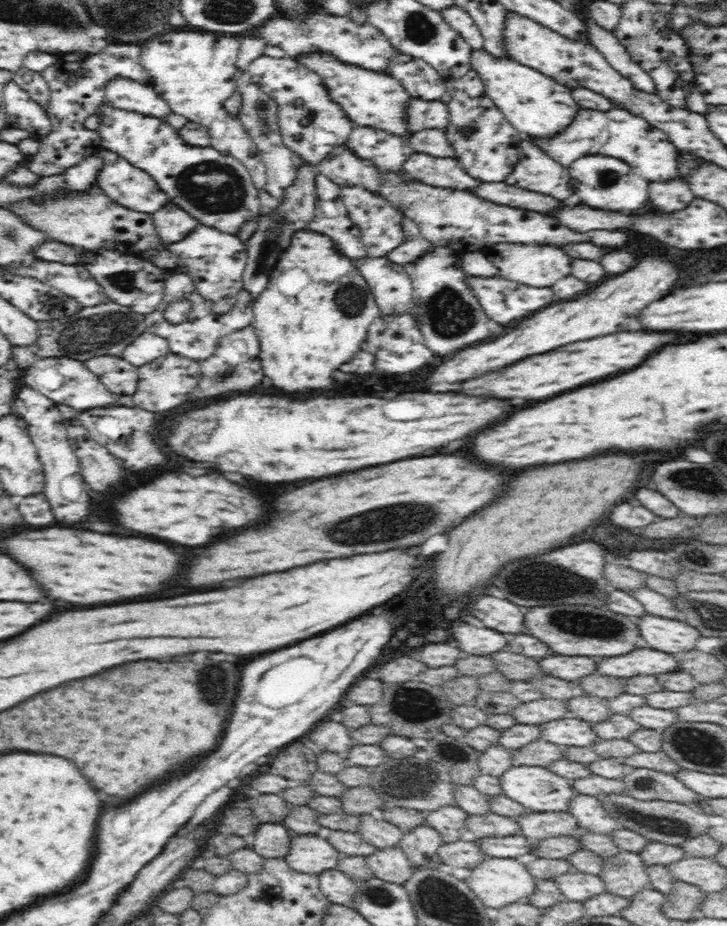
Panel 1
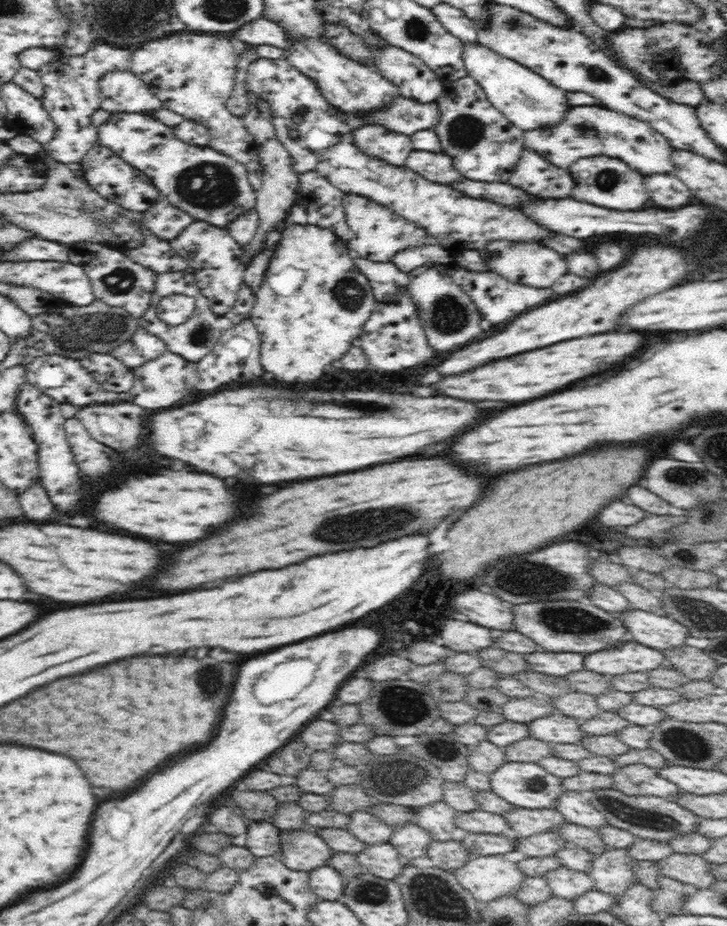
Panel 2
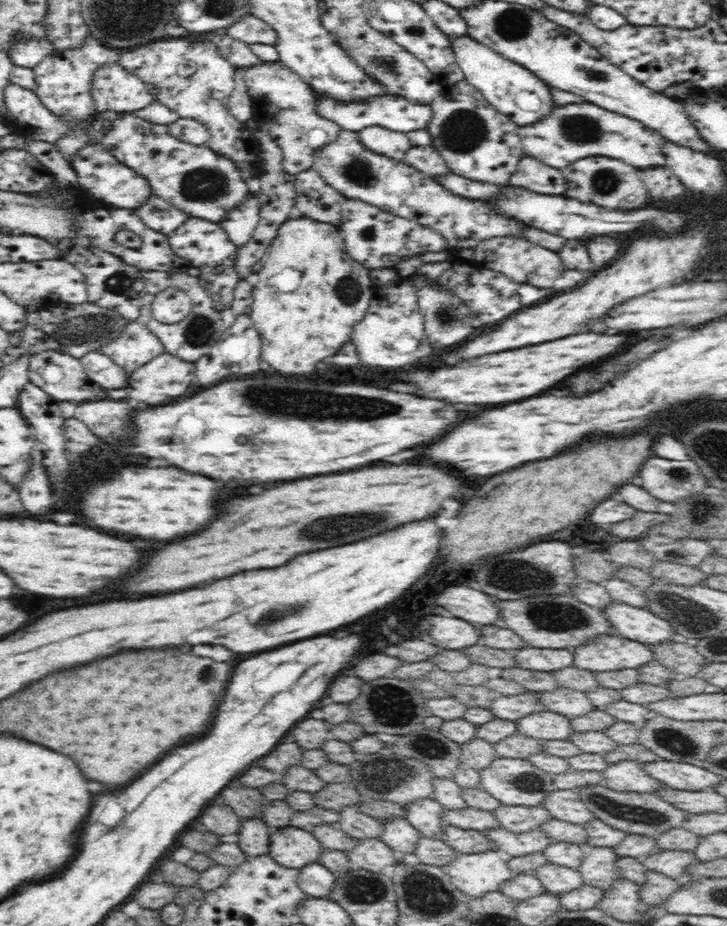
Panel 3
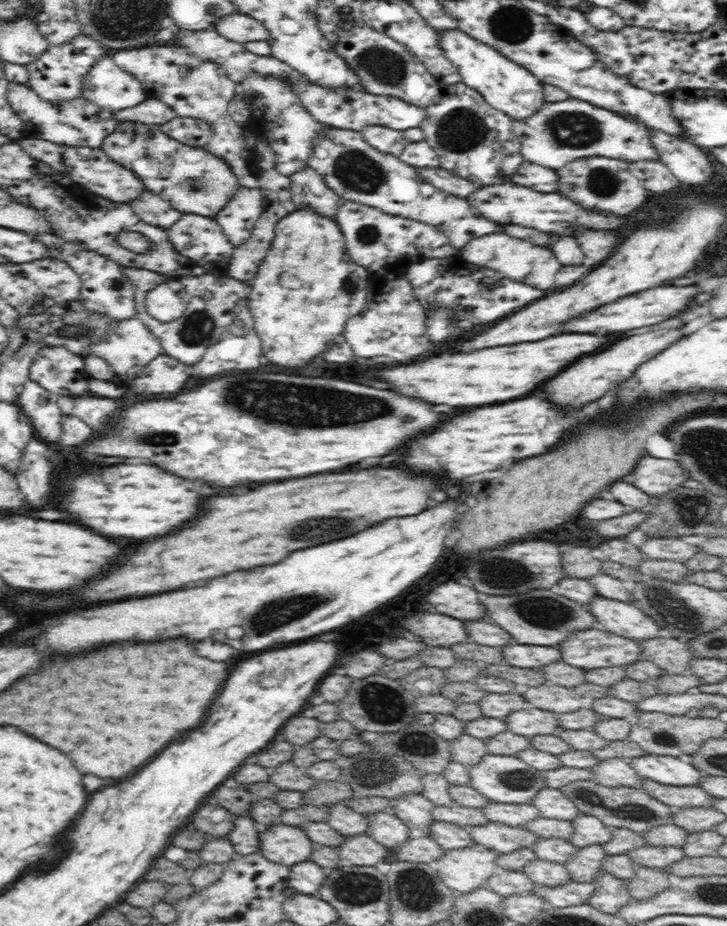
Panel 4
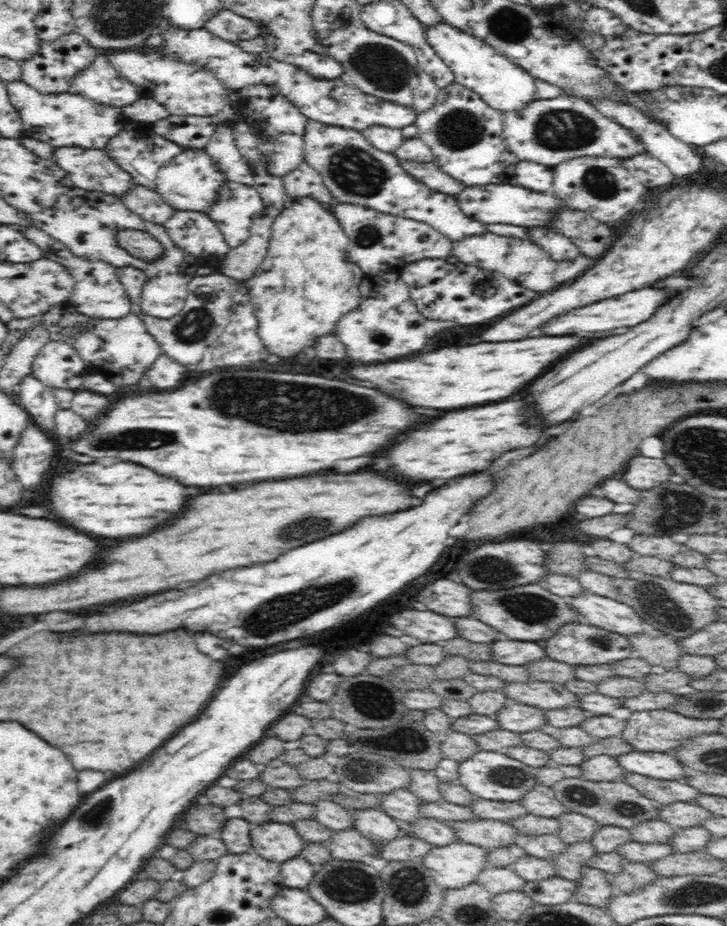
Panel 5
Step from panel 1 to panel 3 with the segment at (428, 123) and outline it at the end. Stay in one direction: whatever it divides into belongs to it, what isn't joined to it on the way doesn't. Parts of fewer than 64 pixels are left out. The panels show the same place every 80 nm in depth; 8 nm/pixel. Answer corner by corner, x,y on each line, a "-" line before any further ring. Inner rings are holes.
317,95
318,116
334,121
344,130
358,132
368,126
382,126
396,132
407,133
413,130
425,129
433,117
432,107
425,104
414,104
402,96
380,95
366,99
365,101
354,101
349,103
338,102
326,95

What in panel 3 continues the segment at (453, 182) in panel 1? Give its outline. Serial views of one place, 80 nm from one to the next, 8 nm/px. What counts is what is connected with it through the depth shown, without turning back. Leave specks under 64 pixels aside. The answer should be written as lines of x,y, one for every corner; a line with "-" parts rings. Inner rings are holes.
432,146
410,147
406,156
404,156
403,162
434,179
452,174
448,165
446,165
446,161
440,157
438,151

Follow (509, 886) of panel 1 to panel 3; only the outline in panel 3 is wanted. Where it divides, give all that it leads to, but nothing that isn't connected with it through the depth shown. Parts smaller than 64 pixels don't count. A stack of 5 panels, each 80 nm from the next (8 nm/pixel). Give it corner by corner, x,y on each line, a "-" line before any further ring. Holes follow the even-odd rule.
497,850
479,853
459,853
442,866
454,888
470,898
481,897
499,888
516,874
508,862
502,860

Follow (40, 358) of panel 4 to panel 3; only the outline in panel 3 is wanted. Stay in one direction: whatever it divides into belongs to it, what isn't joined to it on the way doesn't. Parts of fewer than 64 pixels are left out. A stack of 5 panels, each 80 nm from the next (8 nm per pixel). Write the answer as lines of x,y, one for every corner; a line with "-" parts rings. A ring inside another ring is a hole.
44,351
30,356
28,378
32,384
47,392
54,400
84,402
84,400
98,400
98,398
106,396
106,394
102,394
102,390
98,386
94,386
88,380
89,376
82,366
82,361
65,352

